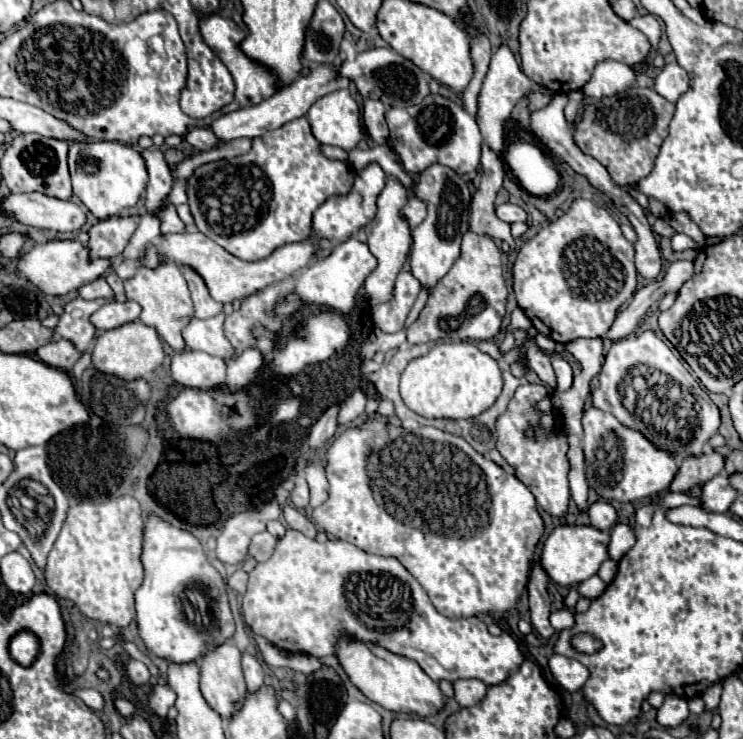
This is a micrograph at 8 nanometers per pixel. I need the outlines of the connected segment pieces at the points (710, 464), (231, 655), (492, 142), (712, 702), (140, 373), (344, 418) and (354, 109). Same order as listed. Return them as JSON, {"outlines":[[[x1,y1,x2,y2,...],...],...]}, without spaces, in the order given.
{"outlines":[[[711,450,701,456,685,456,681,460,679,472,671,482,671,492,687,492,693,486,701,486,721,474,725,468,725,458,717,450]],[[233,642,219,644,199,658,199,668,203,698,223,718,229,718,247,692,241,670,241,652]],[[501,46,501,48,491,56,489,72,487,72,487,76,485,76,483,90,481,90,481,94,479,94,479,112,477,112,477,124,479,124,479,128,481,128,481,134,485,136,485,142,487,142,499,156,501,156,501,152,503,152,503,124,505,124,505,120,509,118,509,114,511,114,511,110,515,108,515,104,517,104,521,98,525,98,529,92,533,92,533,88,541,88,541,86,539,86,539,84,533,84,533,80,529,80,529,78,521,72,521,68,519,68,513,52,511,52,507,46]],[[715,682,713,686,709,686,705,692,703,692,703,700,705,700,705,708,709,712,713,712,717,706,719,706,719,698,721,698,721,682]],[[141,320,123,324,119,328,103,332,93,348,93,366,105,374,115,374,123,380,143,378,163,362,163,342,155,328,149,328]],[[355,390,353,396,349,396,349,400,339,408,339,416,337,416,337,424,339,426,345,426,351,422,351,418,357,418,363,414,365,410,365,394,361,390]],[[335,90,317,100,309,110,313,136,321,144,353,150,361,140,359,106,349,90]]]}

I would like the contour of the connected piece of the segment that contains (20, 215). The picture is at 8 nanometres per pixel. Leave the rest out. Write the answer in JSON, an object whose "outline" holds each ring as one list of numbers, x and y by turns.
{"outline":[[41,192,11,194,1,202,1,206,5,214,15,214,21,224,49,228,53,232,77,232,87,222,83,206]]}

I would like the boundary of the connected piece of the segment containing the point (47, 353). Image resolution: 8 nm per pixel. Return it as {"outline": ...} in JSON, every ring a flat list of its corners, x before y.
{"outline":[[55,338,55,340,47,342,47,344,43,344,41,348,37,348,37,356,47,366,61,368,61,370,67,370,67,372,81,358,75,344,71,340,65,340,65,338]]}

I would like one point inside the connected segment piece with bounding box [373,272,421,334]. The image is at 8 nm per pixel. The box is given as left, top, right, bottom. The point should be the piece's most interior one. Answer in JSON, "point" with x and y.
{"point":[390,317]}

